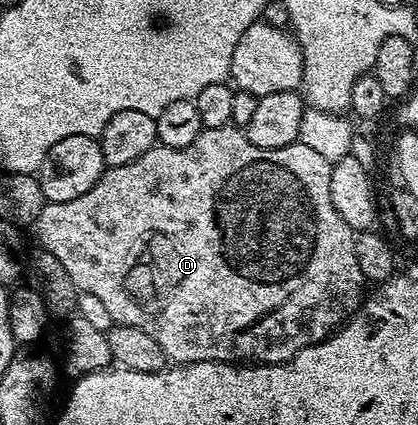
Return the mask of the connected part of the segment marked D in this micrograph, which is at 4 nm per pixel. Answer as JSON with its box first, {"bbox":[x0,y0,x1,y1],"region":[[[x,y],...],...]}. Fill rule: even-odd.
{"bbox":[33,124,365,366],"region":[[[230,124],[220,130],[205,130],[185,148],[169,148],[155,145],[145,156],[137,156],[129,164],[107,166],[103,175],[89,188],[77,196],[77,200],[64,202],[46,201],[41,214],[34,222],[33,230],[39,233],[39,246],[53,252],[61,260],[65,272],[73,276],[76,291],[97,296],[109,311],[109,316],[120,326],[141,328],[157,340],[163,355],[172,363],[230,362],[232,364],[266,364],[277,366],[287,362],[297,352],[315,346],[331,337],[365,301],[363,286],[365,279],[361,264],[357,264],[356,232],[351,230],[333,206],[330,195],[330,174],[332,163],[313,152],[304,142],[297,141],[285,148],[266,150],[257,148],[240,127]]]}

